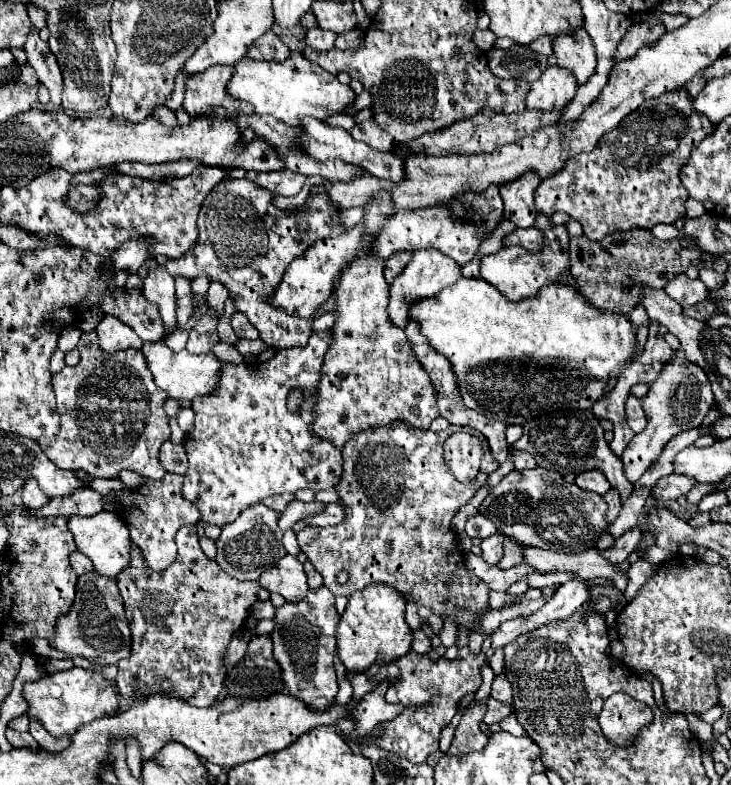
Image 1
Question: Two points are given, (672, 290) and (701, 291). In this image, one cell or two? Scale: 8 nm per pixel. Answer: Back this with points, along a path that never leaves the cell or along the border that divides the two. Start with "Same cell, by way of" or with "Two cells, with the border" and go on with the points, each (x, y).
Same cell, by way of (687, 286)

